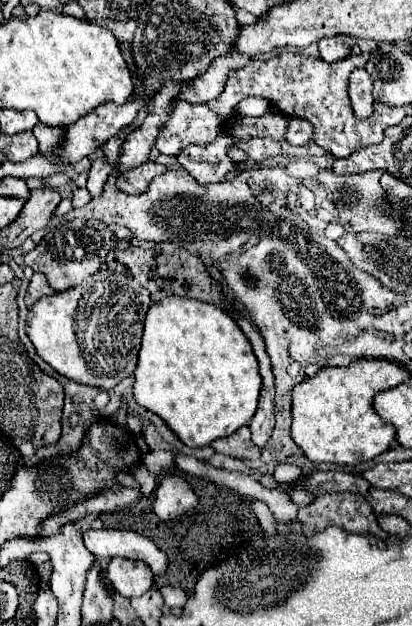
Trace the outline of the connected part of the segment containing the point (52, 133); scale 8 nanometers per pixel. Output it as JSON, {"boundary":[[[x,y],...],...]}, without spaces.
{"boundary":[[[38,124],[34,128],[34,136],[40,144],[40,154],[48,160],[54,160],[54,154],[56,154],[56,146],[60,146],[60,138],[64,138],[64,130],[66,128],[56,128],[56,126],[44,126],[44,124]]]}

